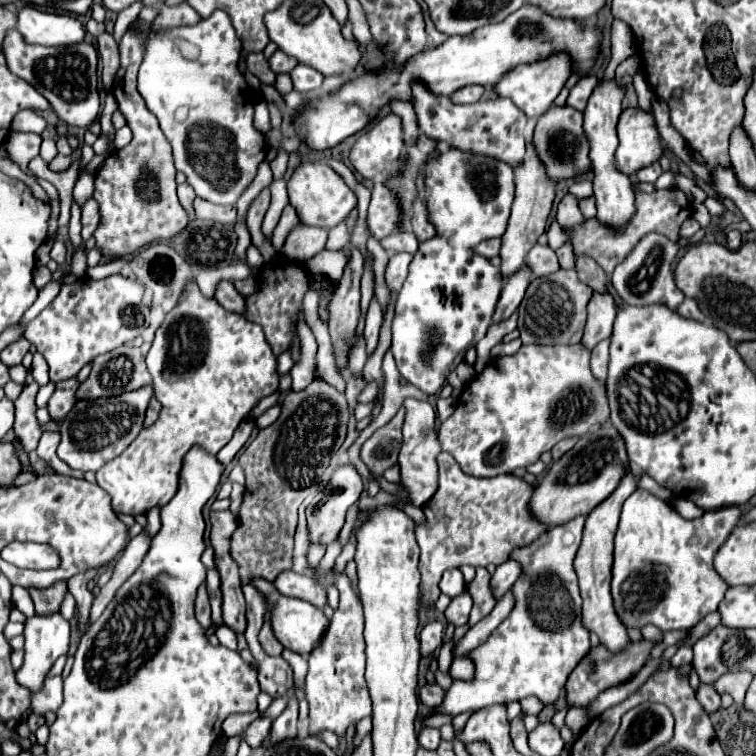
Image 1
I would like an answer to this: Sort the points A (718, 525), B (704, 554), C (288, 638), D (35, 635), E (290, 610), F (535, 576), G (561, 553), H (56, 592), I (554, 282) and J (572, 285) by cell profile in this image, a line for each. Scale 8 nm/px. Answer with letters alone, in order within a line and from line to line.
A B
C E
D
F G
H
I J

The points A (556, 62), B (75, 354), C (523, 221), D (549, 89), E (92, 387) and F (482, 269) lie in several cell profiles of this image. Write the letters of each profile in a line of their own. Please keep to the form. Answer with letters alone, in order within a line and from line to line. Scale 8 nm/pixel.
A D
B
C
E
F

